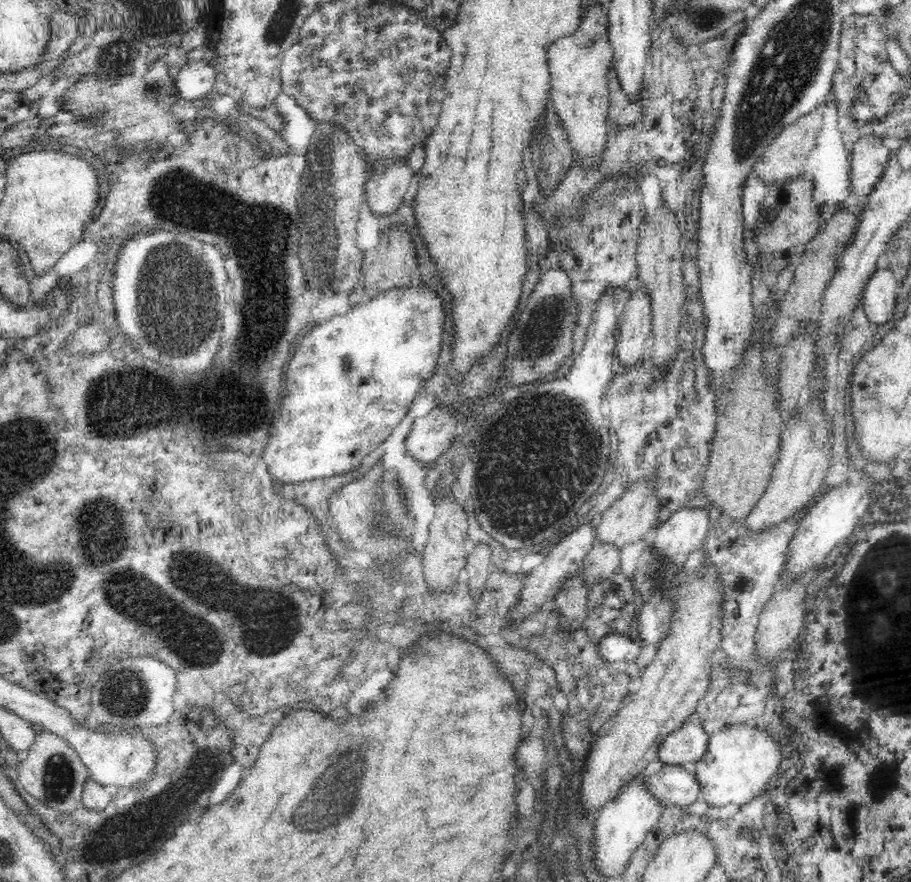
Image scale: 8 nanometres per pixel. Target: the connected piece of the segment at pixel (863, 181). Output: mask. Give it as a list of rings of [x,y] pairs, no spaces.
[[[868,135],[856,140],[850,154],[850,189],[857,195],[868,199],[875,185],[882,179],[891,152],[884,140]]]

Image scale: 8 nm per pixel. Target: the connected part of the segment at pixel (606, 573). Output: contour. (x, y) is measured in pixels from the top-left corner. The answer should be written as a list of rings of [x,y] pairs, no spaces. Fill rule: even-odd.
[[[596,542],[588,551],[579,574],[585,578],[585,584],[592,586],[608,578],[618,567],[620,548],[607,542]]]

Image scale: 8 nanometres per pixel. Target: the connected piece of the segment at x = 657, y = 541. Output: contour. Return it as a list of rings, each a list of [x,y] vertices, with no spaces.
[[[685,505],[672,511],[657,528],[652,546],[681,563],[690,551],[703,548],[708,530],[708,510]]]

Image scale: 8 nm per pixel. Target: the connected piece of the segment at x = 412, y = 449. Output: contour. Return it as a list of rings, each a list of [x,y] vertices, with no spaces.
[[[436,407],[427,415],[414,419],[405,438],[405,453],[422,464],[432,464],[452,444],[452,438],[458,435],[456,424],[460,420],[462,414],[447,407]]]

